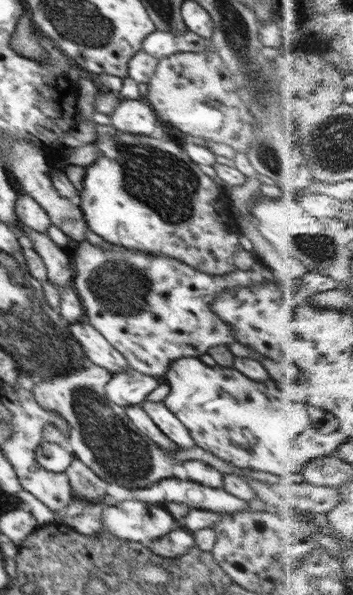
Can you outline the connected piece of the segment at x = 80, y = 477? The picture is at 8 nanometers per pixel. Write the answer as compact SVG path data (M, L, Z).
M73 455L73 460L65 474L69 478L74 497L85 499L92 505L102 503L100 498L106 496L108 484L92 472L88 466L85 466L78 456Z

